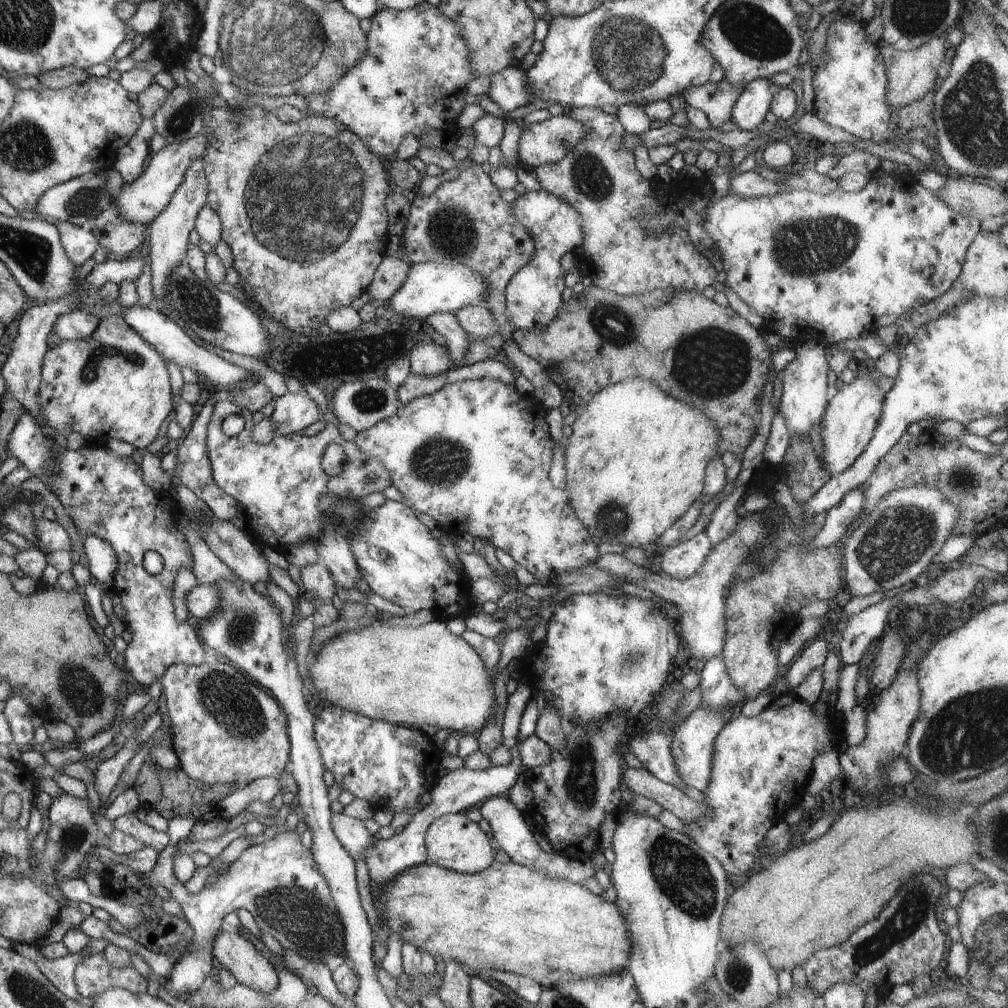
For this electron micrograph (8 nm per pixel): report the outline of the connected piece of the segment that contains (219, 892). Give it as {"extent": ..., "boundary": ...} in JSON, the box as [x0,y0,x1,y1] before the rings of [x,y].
{"extent":[146,830,346,998],"boundary":[[[281,830],[272,840],[265,840],[262,844],[248,846],[242,852],[238,859],[230,864],[228,870],[219,874],[216,873],[216,880],[210,886],[204,886],[199,893],[190,894],[187,892],[184,884],[176,880],[173,868],[173,850],[168,849],[160,852],[156,865],[152,872],[146,873],[146,885],[153,887],[156,885],[167,888],[172,894],[173,900],[178,902],[181,908],[180,913],[186,918],[186,921],[192,930],[194,930],[194,940],[188,946],[186,952],[182,952],[180,960],[175,960],[174,968],[168,978],[158,976],[160,987],[166,988],[170,994],[182,998],[182,994],[190,994],[192,990],[198,990],[202,984],[208,980],[209,972],[216,964],[211,954],[212,942],[216,940],[216,934],[220,930],[223,919],[237,909],[244,908],[255,917],[255,922],[259,925],[262,933],[270,934],[275,938],[285,950],[292,950],[308,960],[314,962],[325,962],[328,955],[339,955],[346,958],[346,942],[344,942],[344,928],[342,928],[342,918],[337,914],[331,900],[330,886],[328,880],[320,874],[320,868],[316,866],[316,860],[312,858],[312,848],[306,848],[302,845],[301,836],[295,830]]]}

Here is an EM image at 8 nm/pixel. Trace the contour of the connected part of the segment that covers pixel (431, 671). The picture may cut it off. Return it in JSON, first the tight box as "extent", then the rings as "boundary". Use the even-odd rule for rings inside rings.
{"extent":[307,619,496,736],"boundary":[[[435,619],[418,628],[413,628],[412,625],[375,624],[358,628],[354,632],[344,632],[326,642],[320,652],[310,652],[307,660],[310,680],[318,690],[318,694],[314,696],[318,702],[356,712],[372,720],[407,725],[419,731],[423,725],[430,725],[448,729],[453,735],[459,731],[476,736],[494,712],[496,674],[484,666],[470,644],[461,636],[451,633],[444,620]]]}

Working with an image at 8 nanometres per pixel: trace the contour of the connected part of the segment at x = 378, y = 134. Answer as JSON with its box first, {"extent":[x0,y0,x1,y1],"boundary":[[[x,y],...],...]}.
{"extent":[306,1,474,157],"boundary":[[[426,1],[402,11],[380,10],[371,20],[372,28],[366,34],[366,52],[360,62],[352,64],[352,68],[348,68],[348,72],[326,92],[306,96],[307,113],[340,120],[367,144],[370,152],[380,157],[396,153],[408,134],[420,140],[428,129],[437,129],[455,137],[455,124],[467,106],[464,97],[468,94],[468,84],[474,79],[468,44],[460,36],[462,28]]]}

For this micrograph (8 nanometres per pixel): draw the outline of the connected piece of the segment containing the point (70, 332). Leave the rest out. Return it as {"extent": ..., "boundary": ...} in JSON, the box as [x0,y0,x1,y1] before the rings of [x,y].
{"extent":[52,309,100,340],"boundary":[[[76,309],[64,316],[60,316],[54,326],[52,332],[58,334],[61,340],[84,340],[88,336],[94,336],[98,330],[100,318],[92,316],[86,310]]]}

